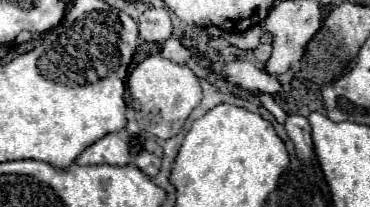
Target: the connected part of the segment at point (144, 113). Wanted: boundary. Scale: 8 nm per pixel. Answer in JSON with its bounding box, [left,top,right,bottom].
[128,54,202,138]

